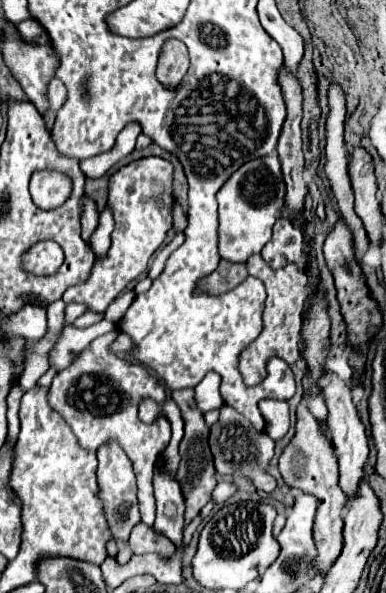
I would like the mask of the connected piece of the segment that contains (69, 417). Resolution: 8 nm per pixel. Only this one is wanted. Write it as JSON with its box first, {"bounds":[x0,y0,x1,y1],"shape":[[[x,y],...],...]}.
{"bounds":[49,326,171,526],"shape":[[[115,326],[111,332],[95,340],[87,352],[83,352],[75,364],[61,370],[49,392],[49,404],[61,412],[61,416],[71,424],[75,436],[83,444],[83,448],[97,450],[101,444],[109,440],[117,440],[129,460],[133,462],[133,470],[137,476],[138,507],[142,522],[153,526],[155,522],[155,498],[153,498],[153,472],[159,454],[169,444],[171,426],[165,418],[155,424],[143,424],[137,416],[137,406],[143,396],[151,396],[153,400],[165,400],[163,384],[141,364],[131,360],[121,360],[111,352],[111,344],[121,334]]]}

